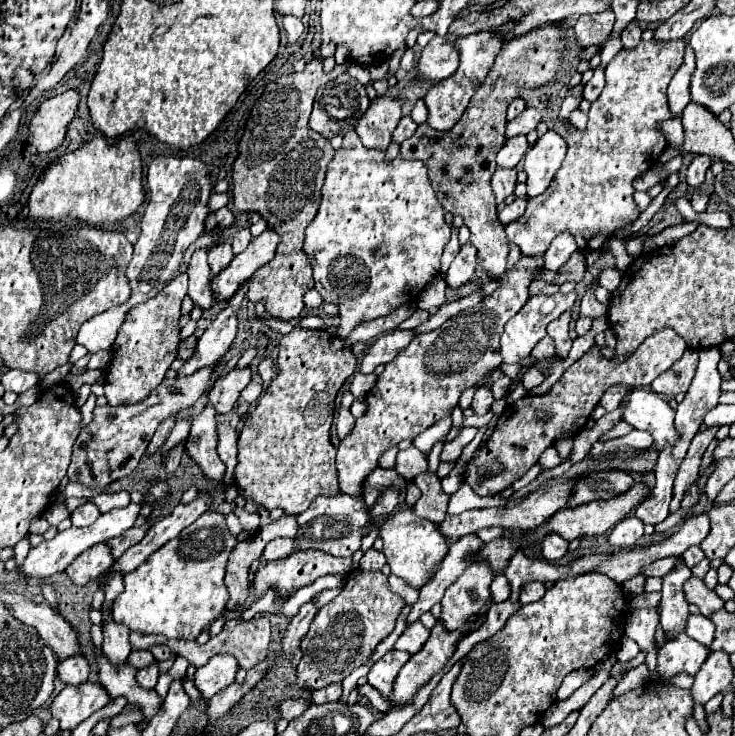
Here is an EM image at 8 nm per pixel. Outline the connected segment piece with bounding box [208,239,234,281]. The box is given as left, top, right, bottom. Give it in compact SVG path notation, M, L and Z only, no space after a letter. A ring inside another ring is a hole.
M226 239L226 241L222 241L220 245L216 245L216 247L212 247L210 251L208 251L208 265L210 265L210 281L220 273L220 271L224 271L228 265L230 265L230 261L234 259L234 253L232 253L232 247L230 247L230 241Z

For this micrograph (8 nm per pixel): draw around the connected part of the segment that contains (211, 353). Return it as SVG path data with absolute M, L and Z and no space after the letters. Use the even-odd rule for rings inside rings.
M248 283L240 285L240 289L234 293L232 299L228 299L226 309L222 309L218 313L218 317L212 321L212 325L204 331L204 335L198 339L196 345L196 353L186 361L186 365L178 371L180 377L192 375L194 371L202 369L208 363L218 361L228 347L232 345L236 333L238 333L238 321L236 321L236 313L242 305L242 301L246 299L246 291L248 291Z

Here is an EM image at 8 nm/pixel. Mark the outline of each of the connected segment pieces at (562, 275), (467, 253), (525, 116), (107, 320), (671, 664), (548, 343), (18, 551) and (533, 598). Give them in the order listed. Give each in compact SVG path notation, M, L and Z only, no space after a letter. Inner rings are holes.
M576 251L572 254L572 259L558 273L543 268L539 273L536 273L534 279L543 279L548 283L560 286L565 282L578 283L578 281L582 281L584 271L586 271L585 257L580 251Z
M470 243L462 245L460 253L456 255L456 259L452 261L450 269L446 271L446 283L448 283L448 287L456 289L458 285L467 283L474 274L476 265L478 265L478 253L476 253L476 249Z
M526 107L516 119L512 119L506 125L506 137L516 137L516 135L528 135L536 125L540 123L540 113L534 107Z
M164 285L154 287L154 291L150 291L150 293L146 293L146 295L144 295L144 293L132 293L132 297L130 297L124 305L112 307L112 309L100 313L100 315L88 319L88 321L80 327L80 331L78 331L78 335L76 335L76 343L84 345L90 353L96 353L96 351L100 351L100 349L110 349L110 347L114 345L114 339L116 339L116 335L118 335L120 325L124 323L126 311L128 311L130 307L134 307L136 303L142 303L142 301L146 301L148 297L156 295L162 287L164 287Z
M678 635L676 639L668 641L664 647L658 649L658 673L666 679L676 673L696 675L708 655L708 647L696 643L688 635Z
M548 335L542 339L542 341L538 341L538 345L534 347L534 351L532 351L532 357L534 357L534 361L538 361L538 359L546 359L546 357L550 357L550 355L554 355L554 343L552 343L552 339L548 339Z
M24 537L24 539L14 547L16 569L22 566L22 562L24 562L25 557L28 555L28 551L30 551L30 541L28 541L28 537Z
M536 581L536 583L528 583L528 587L524 587L524 591L520 593L520 605L530 605L530 603L536 603L542 595L546 593L546 587L544 583Z

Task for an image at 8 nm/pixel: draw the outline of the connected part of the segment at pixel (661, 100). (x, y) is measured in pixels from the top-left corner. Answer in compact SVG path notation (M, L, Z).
M642 41L638 47L630 51L620 51L610 65L606 67L606 85L600 93L600 97L592 103L588 113L588 127L586 131L568 131L564 129L562 121L556 121L554 129L566 139L568 153L560 167L560 171L554 175L554 187L550 185L548 191L544 191L538 197L528 199L528 207L516 223L510 223L506 229L506 235L510 243L516 243L526 257L544 257L554 237L568 231L576 237L578 249L582 253L588 251L600 251L606 241L610 241L620 229L626 225L632 225L640 211L634 203L634 187L632 181L646 173L656 159L652 157L654 147L660 143L664 147L664 135L656 129L658 121L670 119L670 107L666 97L666 87L676 73L676 69L682 65L684 57L684 41Z

